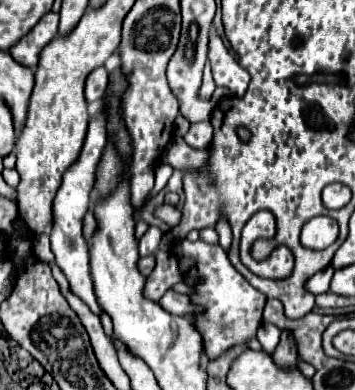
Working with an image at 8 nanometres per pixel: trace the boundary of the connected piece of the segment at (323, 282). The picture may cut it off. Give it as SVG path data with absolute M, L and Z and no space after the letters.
M328 266L326 270L314 274L314 276L306 282L306 290L310 290L312 294L324 294L324 292L330 288L332 274L334 274L334 268L332 268L332 266Z

